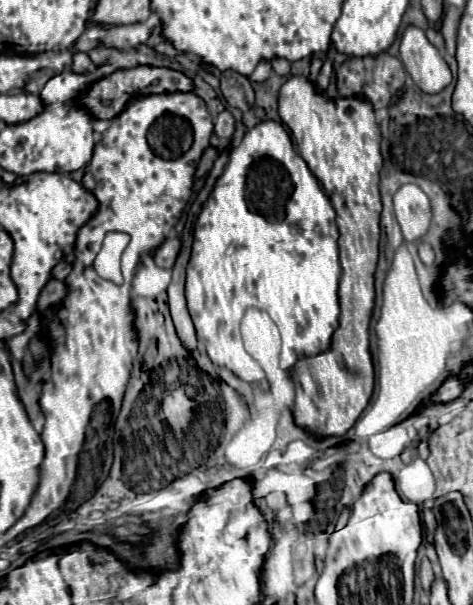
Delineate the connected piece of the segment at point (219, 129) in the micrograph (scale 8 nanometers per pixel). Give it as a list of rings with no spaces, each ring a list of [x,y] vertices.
[[[221,111],[217,115],[217,121],[215,121],[215,133],[219,137],[227,137],[229,139],[233,135],[233,131],[235,131],[235,119],[233,119],[233,115],[229,111]]]

